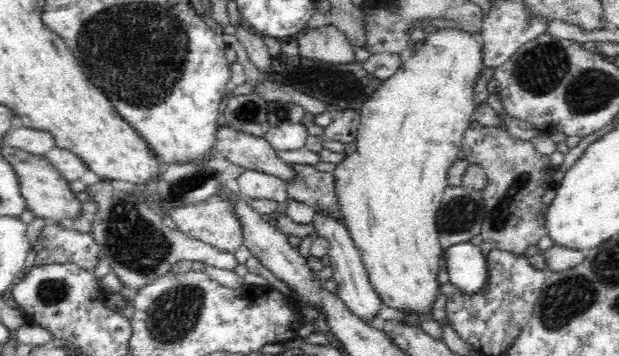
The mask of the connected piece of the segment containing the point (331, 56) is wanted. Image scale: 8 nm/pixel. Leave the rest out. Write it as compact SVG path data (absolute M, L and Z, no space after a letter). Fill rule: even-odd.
M334 25L320 28L302 28L293 36L304 58L322 60L330 64L349 64L355 61L355 53L346 35Z

